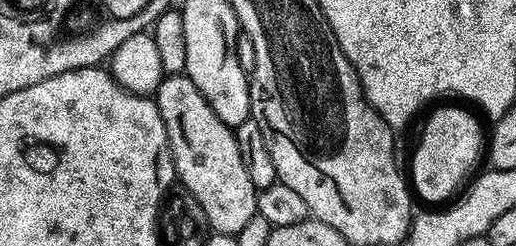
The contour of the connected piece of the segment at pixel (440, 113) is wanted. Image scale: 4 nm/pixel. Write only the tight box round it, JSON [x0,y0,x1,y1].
[409,108,485,206]

